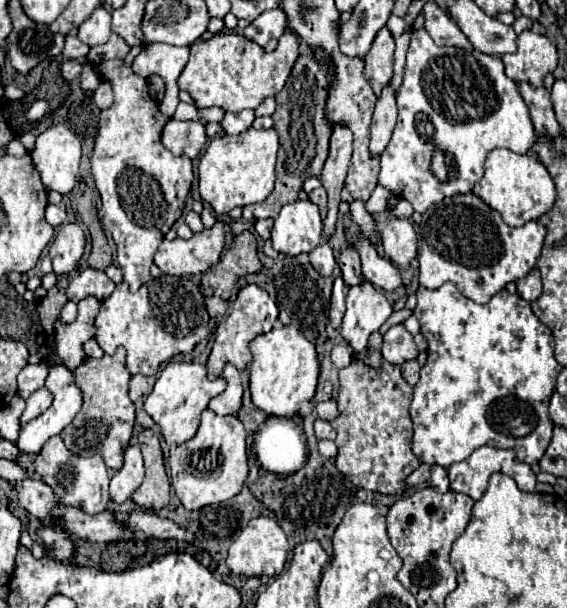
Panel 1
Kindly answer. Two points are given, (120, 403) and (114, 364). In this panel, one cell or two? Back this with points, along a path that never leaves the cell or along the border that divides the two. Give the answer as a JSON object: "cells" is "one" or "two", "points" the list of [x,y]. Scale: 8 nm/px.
{"cells":"one","points":[[114,384]]}

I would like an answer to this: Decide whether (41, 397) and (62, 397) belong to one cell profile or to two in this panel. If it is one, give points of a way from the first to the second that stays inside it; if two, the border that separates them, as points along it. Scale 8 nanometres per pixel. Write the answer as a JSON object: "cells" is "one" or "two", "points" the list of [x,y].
{"cells":"two","points":[[22,428],[26,427],[27,423],[36,419],[39,415],[42,415],[51,406],[53,394],[44,386]]}

